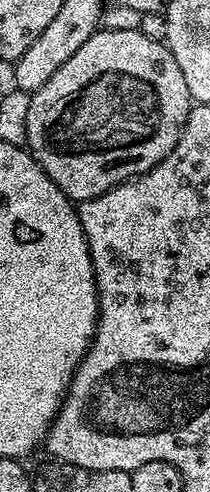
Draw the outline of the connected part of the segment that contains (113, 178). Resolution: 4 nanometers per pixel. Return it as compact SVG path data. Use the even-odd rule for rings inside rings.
M139 28L97 30L89 40L82 42L82 50L78 50L78 54L74 54L74 58L70 58L70 62L62 62L62 66L58 66L58 70L54 70L54 74L48 79L46 86L31 93L31 98L30 114L26 114L26 138L28 139L26 147L32 153L32 157L40 163L42 170L46 170L46 174L52 179L54 186L58 186L58 190L62 190L62 194L66 194L68 199L73 202L98 198L102 194L106 194L106 190L119 184L125 184L127 180L146 174L154 166L158 166L158 162L162 162L166 158L166 154L170 154L170 150L174 150L194 107L192 95L186 86L186 78L182 78L182 70L178 67L178 62L174 62L174 54L169 50L167 43L154 38L146 38L146 34L142 34Z

